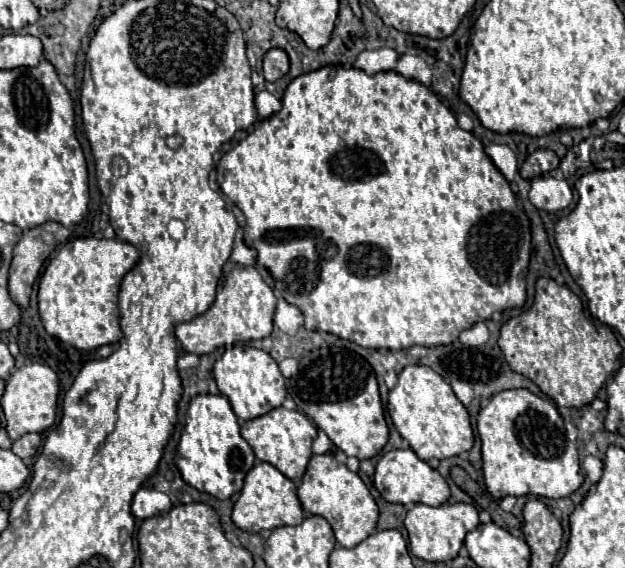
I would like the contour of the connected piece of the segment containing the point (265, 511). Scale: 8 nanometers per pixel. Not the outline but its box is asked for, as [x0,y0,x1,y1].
[232,463,304,533]

